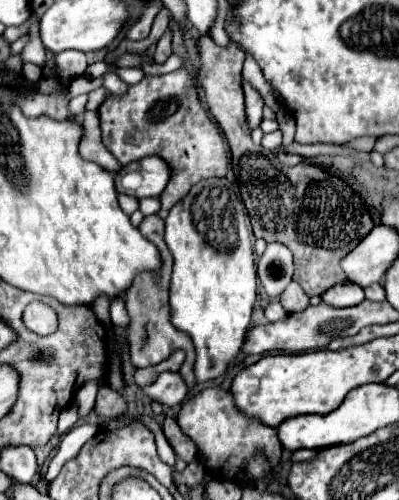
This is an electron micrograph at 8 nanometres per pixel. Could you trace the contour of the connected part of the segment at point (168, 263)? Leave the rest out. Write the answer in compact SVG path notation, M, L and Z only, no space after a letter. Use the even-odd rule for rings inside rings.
M150 215L142 221L142 225L138 227L140 233L152 241L162 255L162 279L160 283L148 275L142 273L134 279L134 285L130 287L130 291L126 293L126 309L130 315L130 327L128 327L128 343L130 343L130 357L134 367L150 367L156 365L160 361L164 361L166 357L170 357L176 349L184 349L186 351L186 361L180 369L180 375L184 377L184 381L190 385L190 389L194 389L196 381L194 381L194 345L190 341L190 337L186 333L182 333L180 329L174 329L172 321L170 321L170 303L168 303L168 287L170 287L170 269L172 269L172 255L164 243L164 221L158 215Z

